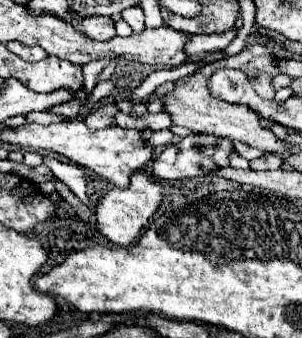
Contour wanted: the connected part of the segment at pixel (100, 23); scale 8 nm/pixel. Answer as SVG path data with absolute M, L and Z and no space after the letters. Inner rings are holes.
M93 16L93 18L71 18L71 24L75 24L75 28L79 28L83 34L89 34L95 40L109 40L115 38L115 20L113 18L105 18L105 16Z

